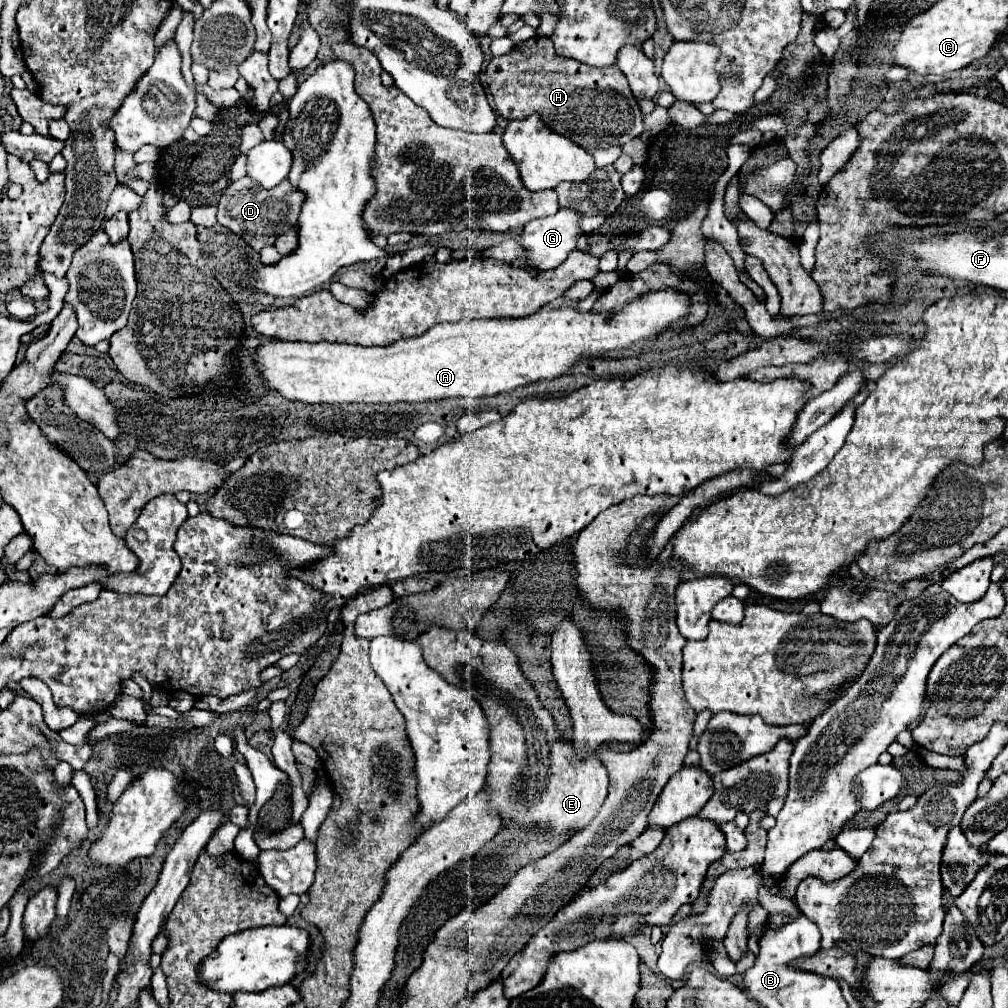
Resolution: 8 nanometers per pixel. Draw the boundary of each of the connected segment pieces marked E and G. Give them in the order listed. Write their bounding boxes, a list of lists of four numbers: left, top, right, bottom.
[[418,628,608,836],[518,208,582,270]]

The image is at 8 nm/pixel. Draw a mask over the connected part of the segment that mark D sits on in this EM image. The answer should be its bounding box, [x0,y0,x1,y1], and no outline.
[218,178,304,250]

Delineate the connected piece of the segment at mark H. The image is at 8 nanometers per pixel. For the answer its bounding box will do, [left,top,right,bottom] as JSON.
[486,36,644,152]

